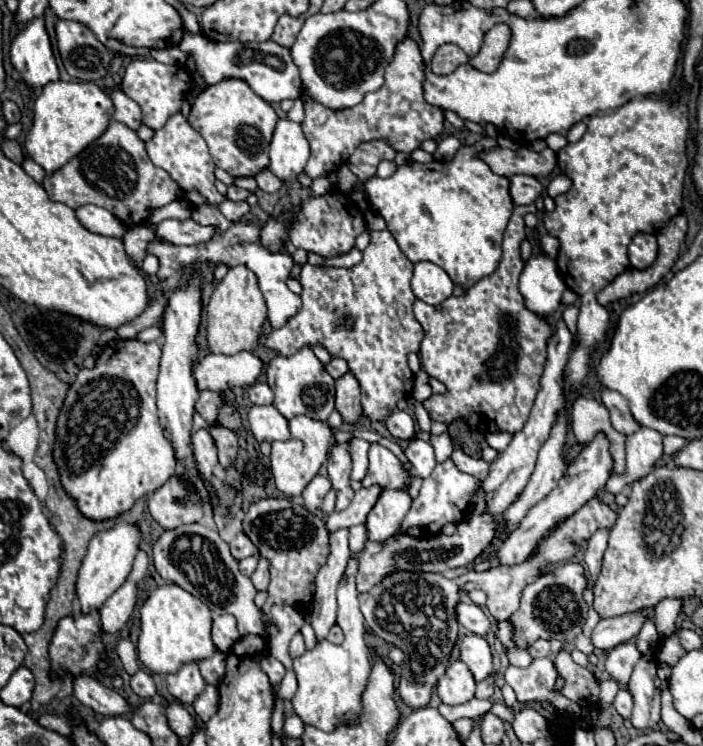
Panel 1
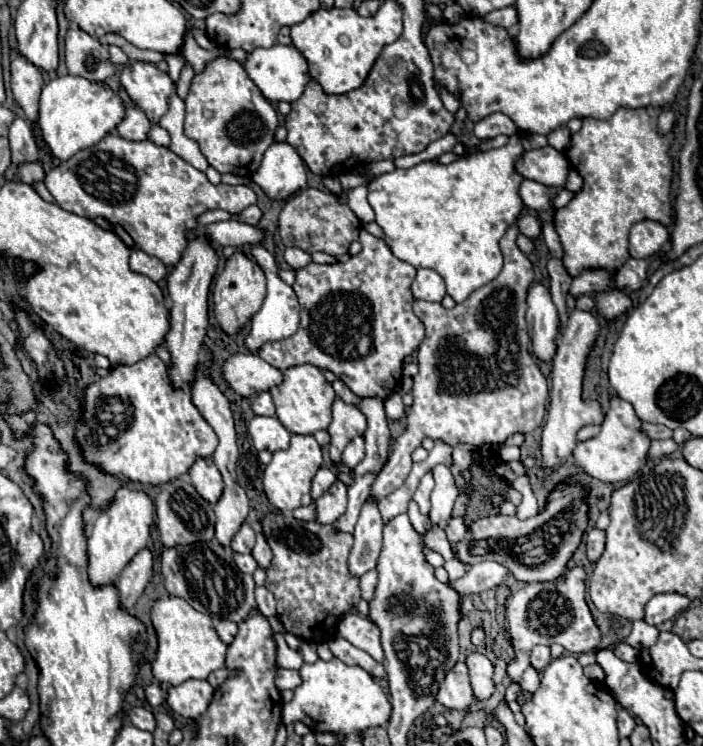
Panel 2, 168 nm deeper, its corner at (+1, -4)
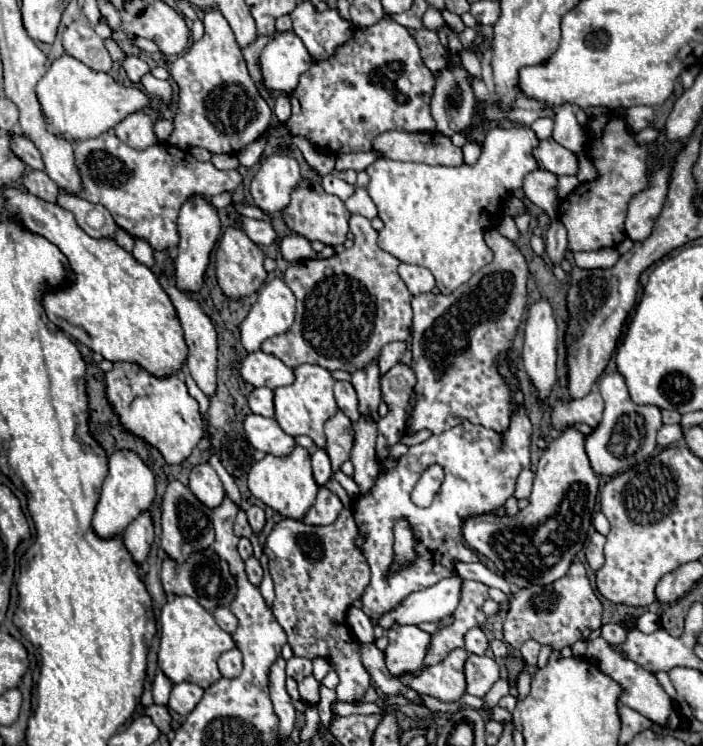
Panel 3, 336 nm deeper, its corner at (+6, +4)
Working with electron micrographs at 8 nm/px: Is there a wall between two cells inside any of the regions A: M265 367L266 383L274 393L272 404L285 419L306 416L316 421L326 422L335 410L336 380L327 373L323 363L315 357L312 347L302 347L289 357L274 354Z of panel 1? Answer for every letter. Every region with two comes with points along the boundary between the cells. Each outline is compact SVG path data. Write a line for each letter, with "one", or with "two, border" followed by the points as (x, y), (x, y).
A: one

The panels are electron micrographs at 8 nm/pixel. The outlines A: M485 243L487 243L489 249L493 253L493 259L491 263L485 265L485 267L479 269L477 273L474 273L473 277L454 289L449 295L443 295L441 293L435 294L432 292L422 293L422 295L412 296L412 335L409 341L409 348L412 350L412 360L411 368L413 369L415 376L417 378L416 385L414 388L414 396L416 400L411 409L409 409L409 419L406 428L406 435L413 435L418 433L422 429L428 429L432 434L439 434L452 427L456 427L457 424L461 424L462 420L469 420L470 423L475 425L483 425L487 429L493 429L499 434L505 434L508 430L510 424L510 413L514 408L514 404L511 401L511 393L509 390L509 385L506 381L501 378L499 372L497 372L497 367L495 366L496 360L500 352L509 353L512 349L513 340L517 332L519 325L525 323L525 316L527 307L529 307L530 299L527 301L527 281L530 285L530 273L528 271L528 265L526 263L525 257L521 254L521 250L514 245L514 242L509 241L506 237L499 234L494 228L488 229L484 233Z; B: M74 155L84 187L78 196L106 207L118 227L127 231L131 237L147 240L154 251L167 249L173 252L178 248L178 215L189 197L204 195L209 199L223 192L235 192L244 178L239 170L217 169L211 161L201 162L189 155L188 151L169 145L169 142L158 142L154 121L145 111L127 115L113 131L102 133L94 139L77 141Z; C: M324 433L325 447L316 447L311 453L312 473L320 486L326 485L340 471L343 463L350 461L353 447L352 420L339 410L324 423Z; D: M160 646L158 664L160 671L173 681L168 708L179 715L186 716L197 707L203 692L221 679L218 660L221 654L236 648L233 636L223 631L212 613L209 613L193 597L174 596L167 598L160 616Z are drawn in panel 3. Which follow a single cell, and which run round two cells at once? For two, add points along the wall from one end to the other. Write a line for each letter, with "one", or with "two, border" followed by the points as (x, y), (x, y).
A: one
B: two, border (113, 130), (120, 140), (132, 148), (143, 149), (158, 142)
C: two, border (324, 448), (328, 456), (332, 475)
D: two, border (173, 684), (188, 681), (198, 684), (204, 689)

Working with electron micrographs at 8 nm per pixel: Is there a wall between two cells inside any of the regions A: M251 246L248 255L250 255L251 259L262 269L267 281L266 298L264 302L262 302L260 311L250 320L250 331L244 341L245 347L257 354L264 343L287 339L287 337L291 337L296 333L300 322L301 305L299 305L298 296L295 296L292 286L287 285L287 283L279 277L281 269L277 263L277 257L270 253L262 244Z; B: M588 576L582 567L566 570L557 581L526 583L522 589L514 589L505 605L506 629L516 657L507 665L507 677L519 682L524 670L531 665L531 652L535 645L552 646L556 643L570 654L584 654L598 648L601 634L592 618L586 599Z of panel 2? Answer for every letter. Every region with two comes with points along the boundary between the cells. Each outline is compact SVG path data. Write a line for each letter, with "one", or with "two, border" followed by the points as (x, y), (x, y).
A: one
B: one

